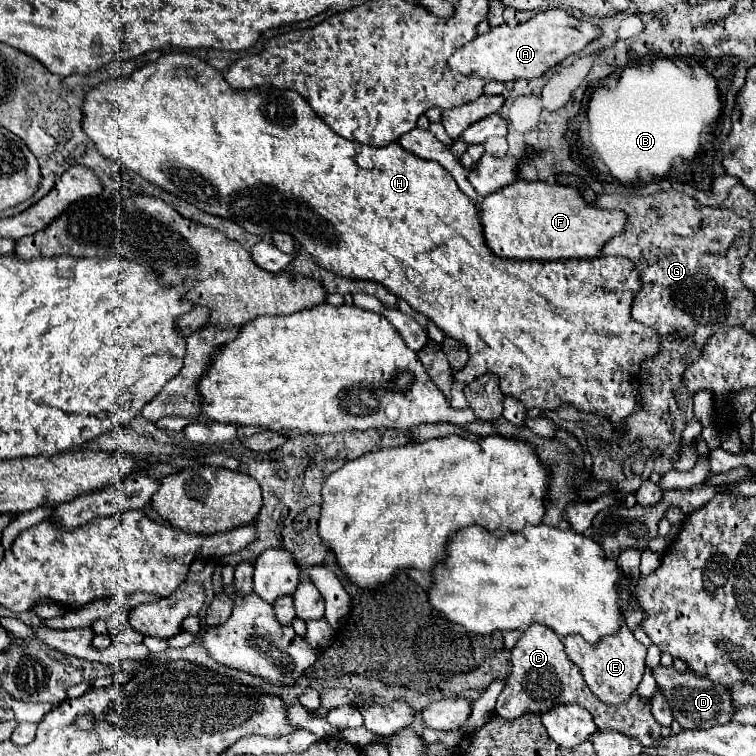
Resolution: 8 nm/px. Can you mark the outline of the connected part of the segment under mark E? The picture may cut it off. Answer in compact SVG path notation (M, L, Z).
M625 621L621 622L620 632L616 636L608 636L600 644L588 644L580 636L566 636L564 640L566 646L566 656L570 662L574 662L588 688L604 702L604 704L620 704L626 702L638 688L644 672L646 672L646 646L640 644L634 636L634 631L630 629Z

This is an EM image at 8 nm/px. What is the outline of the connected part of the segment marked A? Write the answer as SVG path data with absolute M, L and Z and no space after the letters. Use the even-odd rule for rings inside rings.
M552 8L536 14L528 22L520 22L516 26L502 24L492 28L488 34L482 34L476 40L462 46L460 50L456 50L448 58L448 64L452 70L460 70L466 76L484 78L486 82L512 82L518 78L532 80L540 78L544 72L560 64L566 56L580 52L598 36L602 36L602 30L596 24L578 20L562 8Z

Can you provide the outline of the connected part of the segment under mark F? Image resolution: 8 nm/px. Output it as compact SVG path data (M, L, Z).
M516 180L492 194L480 206L488 248L500 258L516 260L576 260L600 256L602 246L626 226L622 210L598 210L576 188L542 180Z

